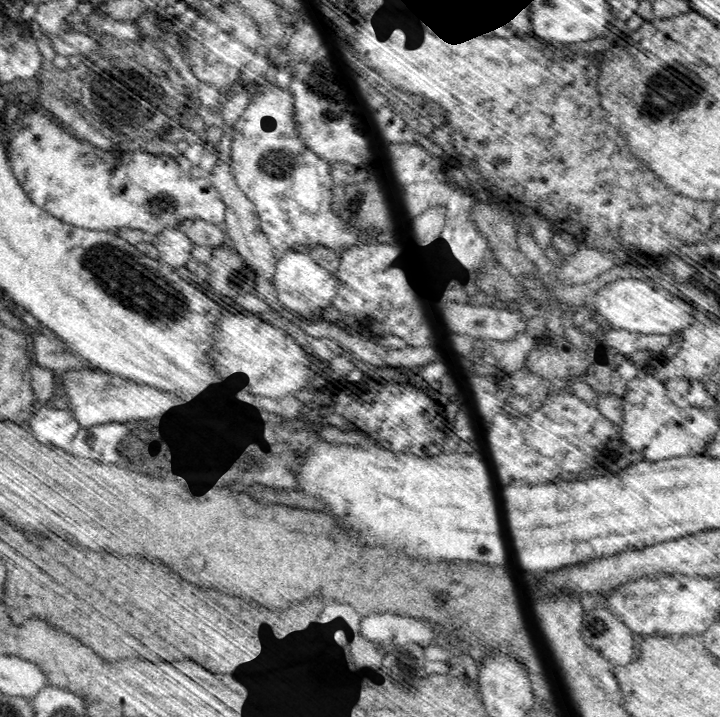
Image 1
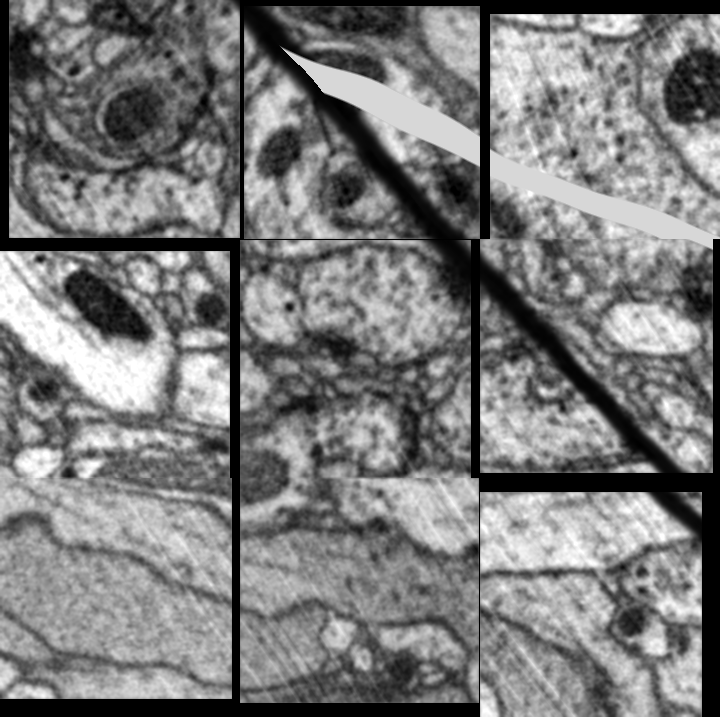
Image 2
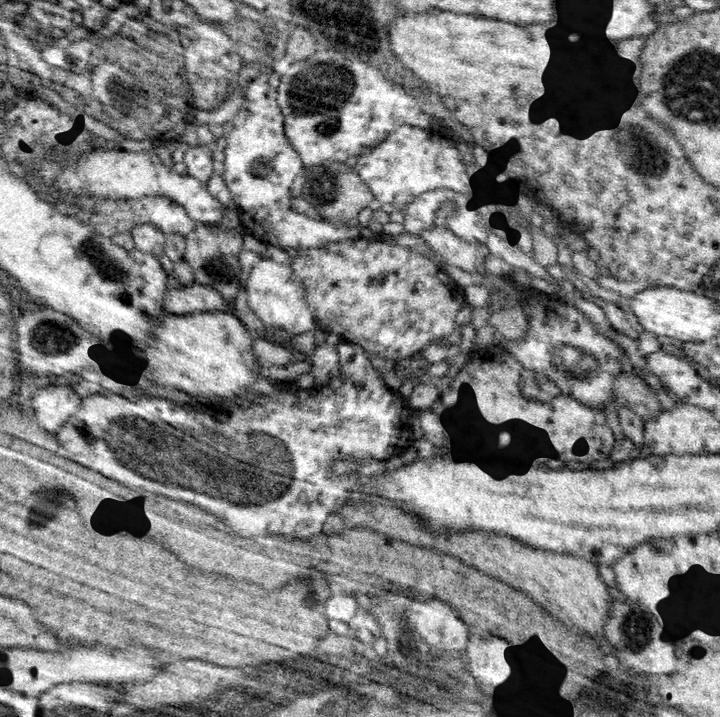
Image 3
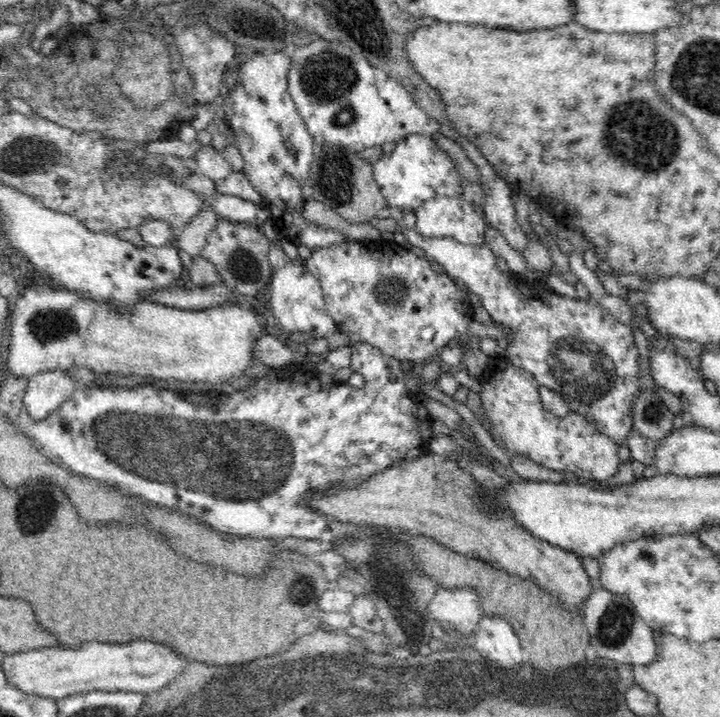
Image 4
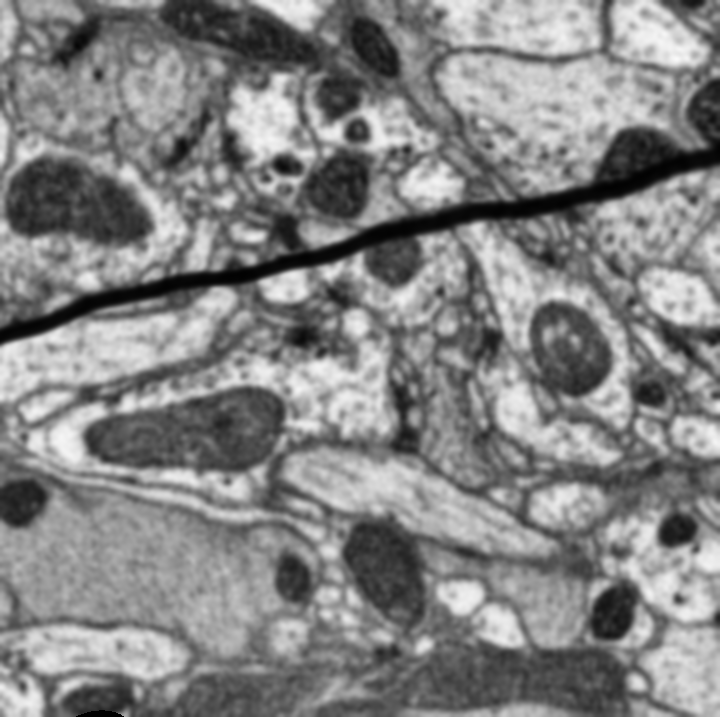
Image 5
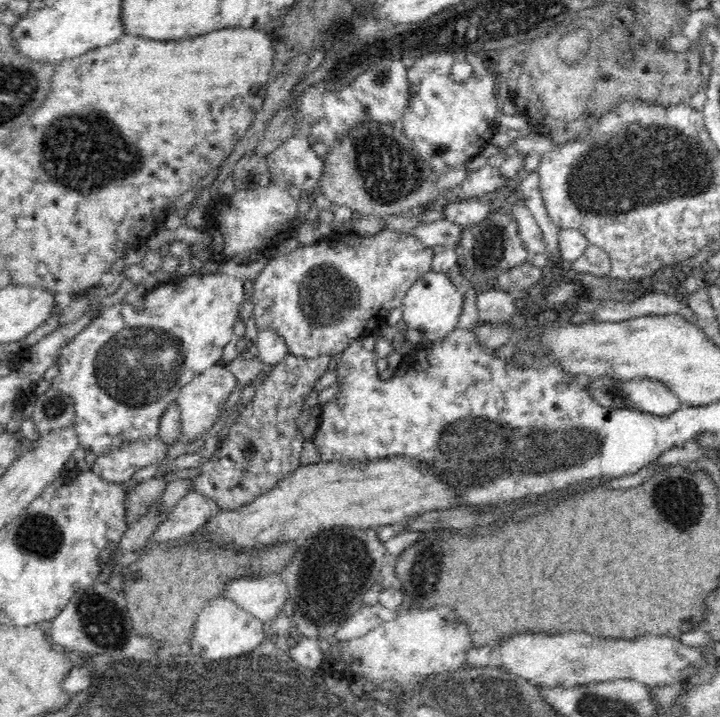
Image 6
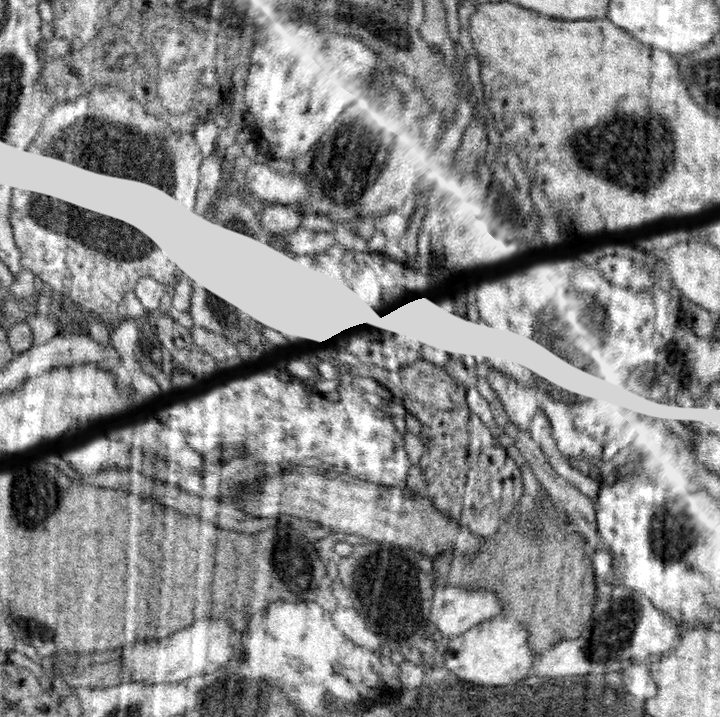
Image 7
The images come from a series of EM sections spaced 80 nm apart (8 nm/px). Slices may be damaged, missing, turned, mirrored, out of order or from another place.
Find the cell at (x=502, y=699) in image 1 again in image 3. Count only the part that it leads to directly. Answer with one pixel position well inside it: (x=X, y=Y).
(x=494, y=666)

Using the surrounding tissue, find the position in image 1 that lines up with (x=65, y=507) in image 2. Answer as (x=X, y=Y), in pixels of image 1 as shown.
(x=87, y=498)

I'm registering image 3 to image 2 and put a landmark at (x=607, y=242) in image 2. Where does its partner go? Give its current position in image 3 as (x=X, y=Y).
(x=627, y=231)

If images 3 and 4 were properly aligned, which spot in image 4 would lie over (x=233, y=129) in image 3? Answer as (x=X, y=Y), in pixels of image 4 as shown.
(x=236, y=118)

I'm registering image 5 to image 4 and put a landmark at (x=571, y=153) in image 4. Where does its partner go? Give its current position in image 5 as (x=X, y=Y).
(x=578, y=178)

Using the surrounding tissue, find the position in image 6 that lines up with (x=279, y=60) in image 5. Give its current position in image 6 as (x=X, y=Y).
(x=441, y=51)

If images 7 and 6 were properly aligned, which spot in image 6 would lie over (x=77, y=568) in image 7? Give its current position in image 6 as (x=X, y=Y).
(x=640, y=560)

